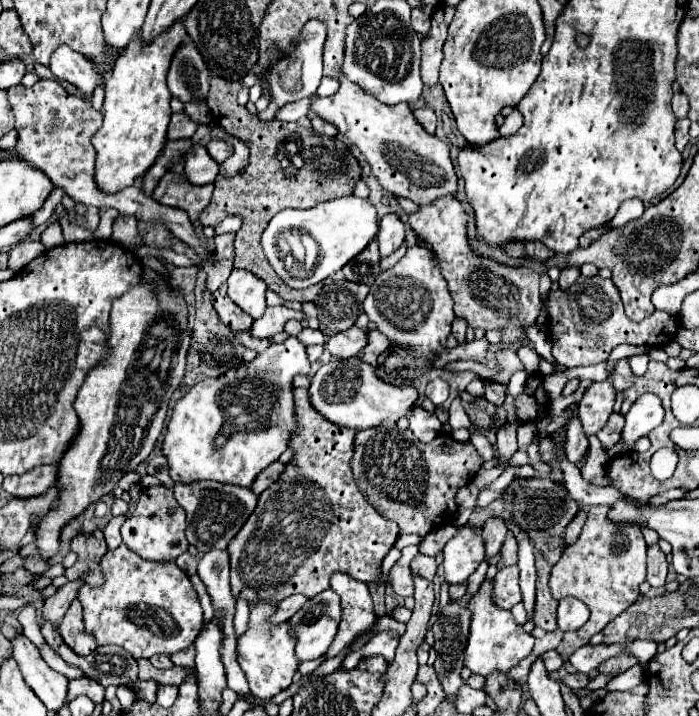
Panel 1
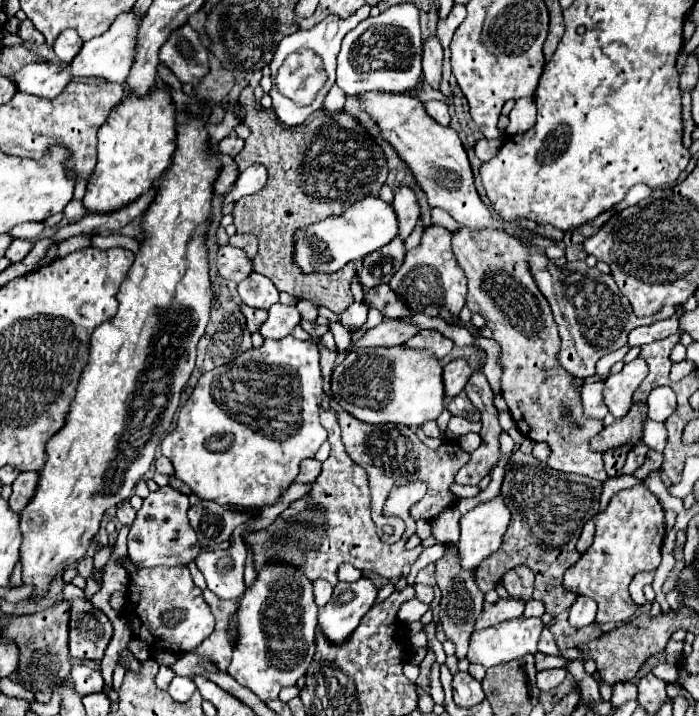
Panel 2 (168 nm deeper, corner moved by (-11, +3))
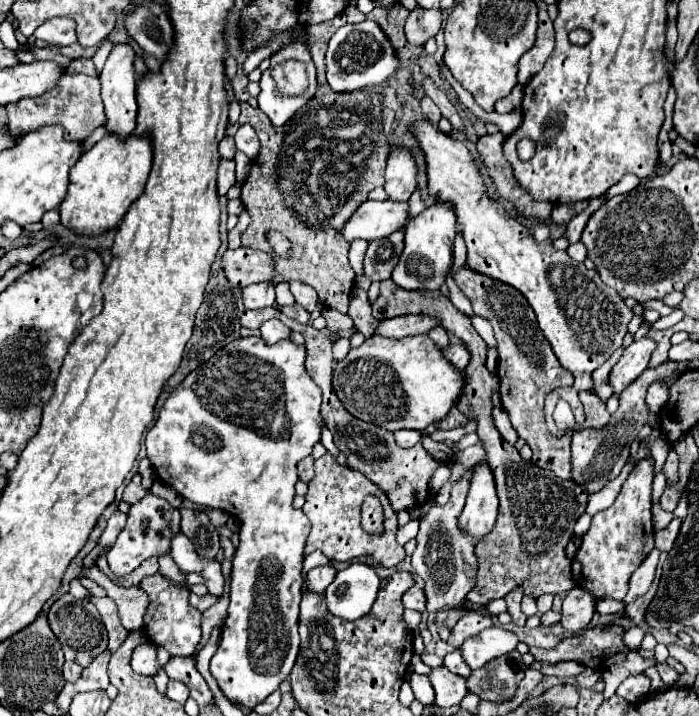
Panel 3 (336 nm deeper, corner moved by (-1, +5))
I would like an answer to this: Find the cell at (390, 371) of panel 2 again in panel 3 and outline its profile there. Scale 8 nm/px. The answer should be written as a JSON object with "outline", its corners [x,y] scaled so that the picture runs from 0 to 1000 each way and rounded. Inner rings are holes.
{"outline":[[[609,466],[575,475],[532,469],[518,483],[501,486],[498,497],[478,508],[475,539],[506,584],[549,595],[558,603],[575,598],[607,601],[612,592],[632,587],[652,564],[664,522],[635,503],[632,489]]]}

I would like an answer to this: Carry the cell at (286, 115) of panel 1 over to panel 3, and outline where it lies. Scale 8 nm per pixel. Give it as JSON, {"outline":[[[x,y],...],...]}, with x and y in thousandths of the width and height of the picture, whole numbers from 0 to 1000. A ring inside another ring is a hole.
{"outline":[[[535,28],[492,34],[469,59],[466,109],[472,123],[481,128],[506,128],[526,120],[549,117],[569,98],[572,98],[572,81],[552,45]]]}

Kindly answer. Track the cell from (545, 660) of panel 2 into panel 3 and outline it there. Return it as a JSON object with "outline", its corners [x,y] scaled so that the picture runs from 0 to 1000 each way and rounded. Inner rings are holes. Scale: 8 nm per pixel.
{"outline":[[[764,925],[764,936],[781,941],[781,944],[801,944],[801,947],[818,947],[835,939],[835,930],[827,925],[801,925],[801,927],[781,927],[781,925]]]}

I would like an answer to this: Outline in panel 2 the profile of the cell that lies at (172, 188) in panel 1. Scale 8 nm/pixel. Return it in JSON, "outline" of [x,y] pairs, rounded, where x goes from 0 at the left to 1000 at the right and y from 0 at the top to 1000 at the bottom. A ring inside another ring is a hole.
{"outline":[[[361,229],[349,240],[343,240],[332,268],[320,274],[323,285],[326,282],[338,282],[338,279],[343,279],[352,271],[372,268],[372,263],[378,263],[378,257],[381,257],[381,235],[375,229]]]}

